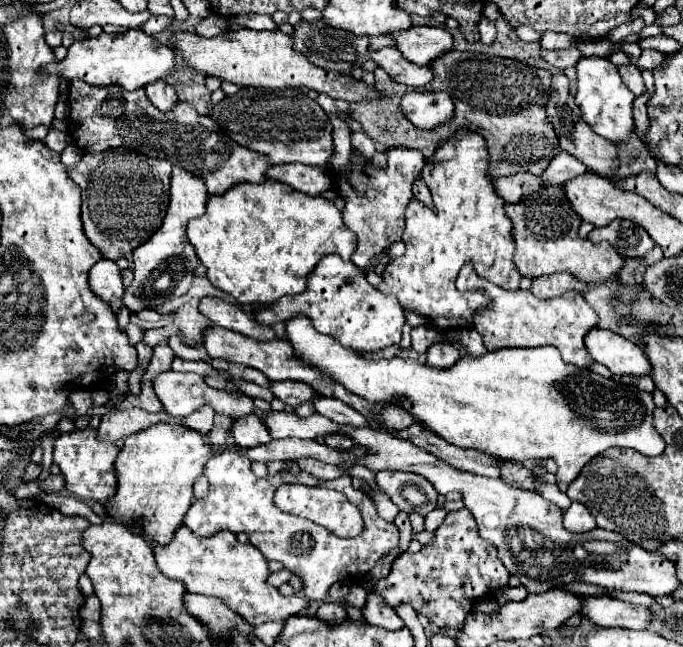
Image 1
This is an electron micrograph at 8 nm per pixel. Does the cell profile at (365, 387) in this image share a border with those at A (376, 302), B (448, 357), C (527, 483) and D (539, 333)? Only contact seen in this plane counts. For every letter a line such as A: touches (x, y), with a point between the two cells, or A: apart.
A: touches (324, 333)
B: touches (442, 369)
C: touches (510, 461)
D: touches (542, 346)

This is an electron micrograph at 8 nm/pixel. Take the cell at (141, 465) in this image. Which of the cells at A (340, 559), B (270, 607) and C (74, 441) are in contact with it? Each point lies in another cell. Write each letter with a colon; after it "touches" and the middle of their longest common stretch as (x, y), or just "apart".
A: touches (186, 511)
B: touches (170, 540)
C: touches (116, 478)

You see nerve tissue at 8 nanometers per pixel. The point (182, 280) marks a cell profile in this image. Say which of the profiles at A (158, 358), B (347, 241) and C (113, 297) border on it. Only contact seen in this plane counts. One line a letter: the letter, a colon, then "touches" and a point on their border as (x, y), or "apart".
A: apart
B: touches (186, 232)
C: touches (121, 297)

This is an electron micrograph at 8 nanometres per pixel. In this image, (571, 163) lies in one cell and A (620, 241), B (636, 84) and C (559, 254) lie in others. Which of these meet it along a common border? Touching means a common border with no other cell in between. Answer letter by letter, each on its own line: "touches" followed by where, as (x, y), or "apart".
A: apart
B: apart
C: touches (553, 183)

